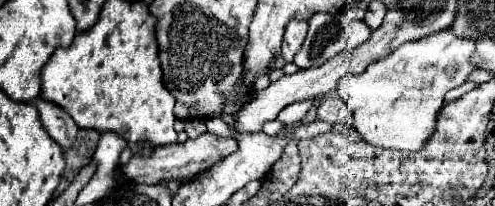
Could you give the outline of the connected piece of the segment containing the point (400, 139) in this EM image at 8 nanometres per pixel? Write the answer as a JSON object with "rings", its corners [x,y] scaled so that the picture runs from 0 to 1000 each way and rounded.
{"rings":[[[911,141],[818,209],[790,267],[754,296],[729,364],[685,403],[685,471],[705,510],[717,617],[745,704],[806,733],[842,733],[879,646],[883,549],[907,432],[943,393],[956,316],[960,209],[947,180],[923,180]]]}

